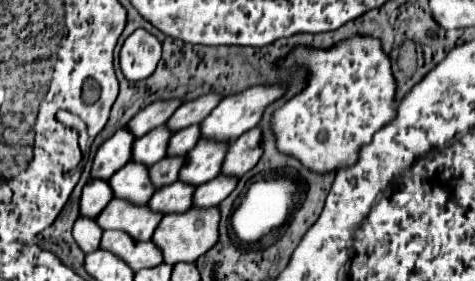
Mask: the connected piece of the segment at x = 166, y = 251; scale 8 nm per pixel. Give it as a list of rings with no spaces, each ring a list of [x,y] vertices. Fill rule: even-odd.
[[[213,206],[213,208],[189,208],[189,210],[179,212],[179,214],[165,214],[163,220],[159,222],[155,234],[153,234],[153,242],[163,252],[163,258],[165,258],[163,262],[165,264],[195,262],[211,246],[217,244],[217,240],[219,240],[219,220],[221,220],[219,206]]]

